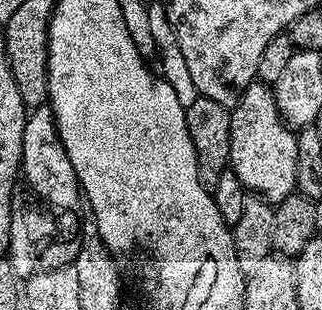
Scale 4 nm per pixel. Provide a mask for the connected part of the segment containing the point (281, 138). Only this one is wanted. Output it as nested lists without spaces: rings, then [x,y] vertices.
[[[260,80],[240,91],[237,105],[232,107],[231,152],[229,169],[243,180],[245,189],[260,196],[270,204],[283,201],[297,188],[297,169],[299,168],[299,148],[297,135],[281,119],[277,100],[272,89]]]

